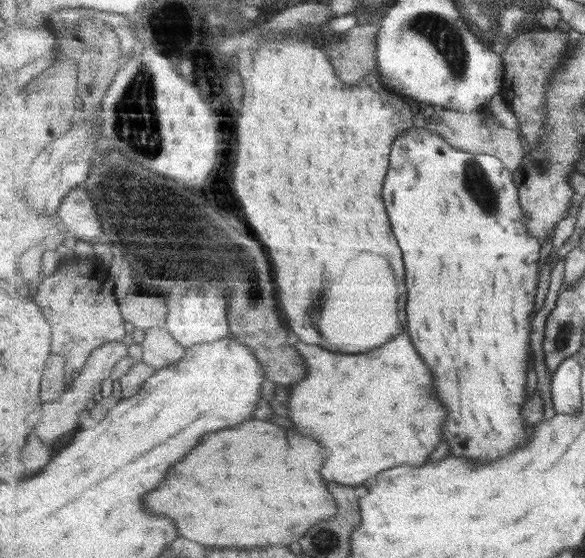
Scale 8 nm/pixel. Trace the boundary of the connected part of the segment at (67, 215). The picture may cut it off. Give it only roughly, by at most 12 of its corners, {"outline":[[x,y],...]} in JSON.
{"outline":[[76,186],[58,215],[78,241],[102,242],[102,222]]}

